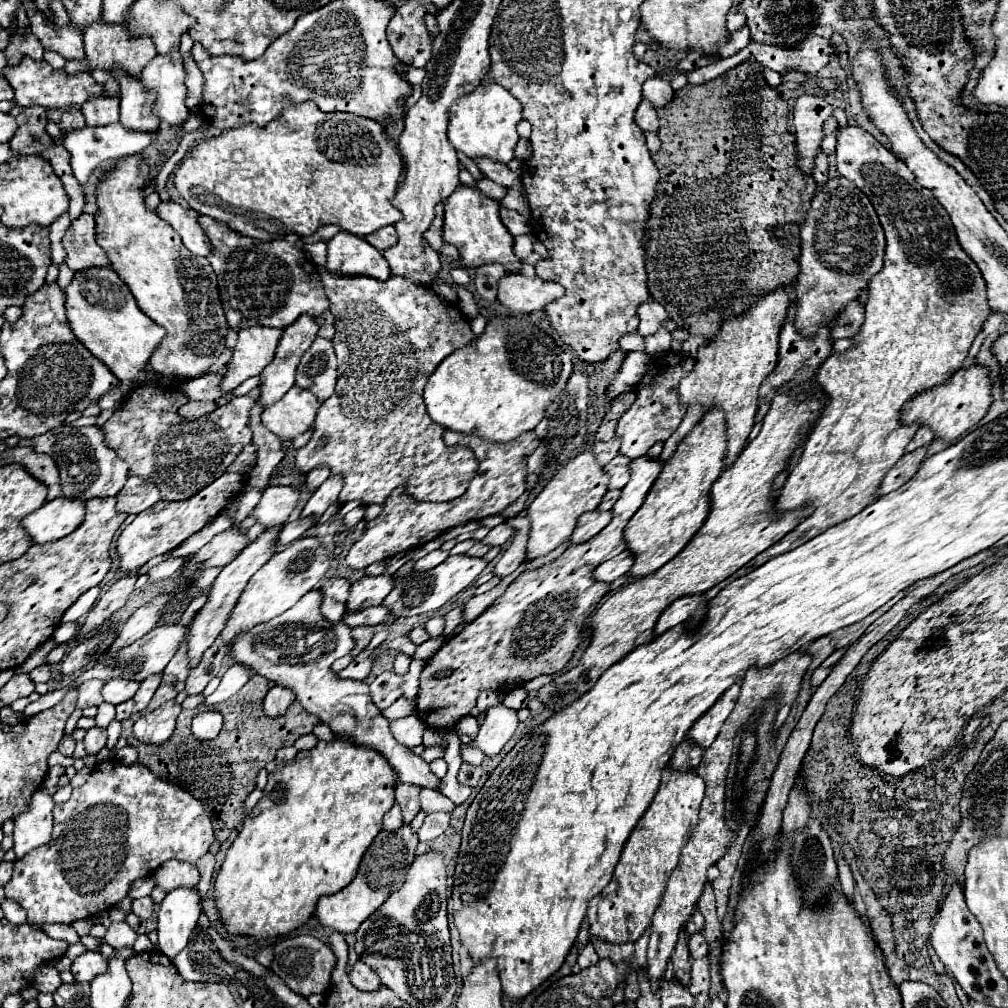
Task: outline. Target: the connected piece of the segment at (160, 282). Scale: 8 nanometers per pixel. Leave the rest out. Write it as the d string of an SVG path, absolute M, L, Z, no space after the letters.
M139 154L121 158L97 188L97 244L105 248L111 268L131 288L141 310L167 330L161 348L151 356L153 372L169 378L199 378L209 372L225 350L227 322L219 300L215 272L207 258L185 248L181 236L145 208L141 190L149 166Z

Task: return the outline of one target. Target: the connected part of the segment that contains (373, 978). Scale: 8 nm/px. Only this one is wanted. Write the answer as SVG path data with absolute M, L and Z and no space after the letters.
M361 960L353 964L353 968L349 972L349 980L353 982L353 986L363 988L363 990L377 990L381 986L379 976L369 966L365 966Z

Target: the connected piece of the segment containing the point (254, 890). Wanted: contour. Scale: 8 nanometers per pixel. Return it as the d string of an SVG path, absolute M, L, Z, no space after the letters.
M339 734L331 742L317 740L315 748L299 750L293 760L275 768L261 800L247 814L243 828L229 846L215 880L217 910L227 932L269 938L305 924L321 896L339 892L357 874L365 850L381 830L383 814L395 804L395 782L397 772L385 756Z

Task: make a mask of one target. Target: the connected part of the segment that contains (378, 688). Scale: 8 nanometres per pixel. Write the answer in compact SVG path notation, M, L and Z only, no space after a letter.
M412 660L407 676L397 676L395 672L379 674L371 684L371 698L379 710L385 710L401 696L413 700L419 693L419 676L425 665L423 660Z

